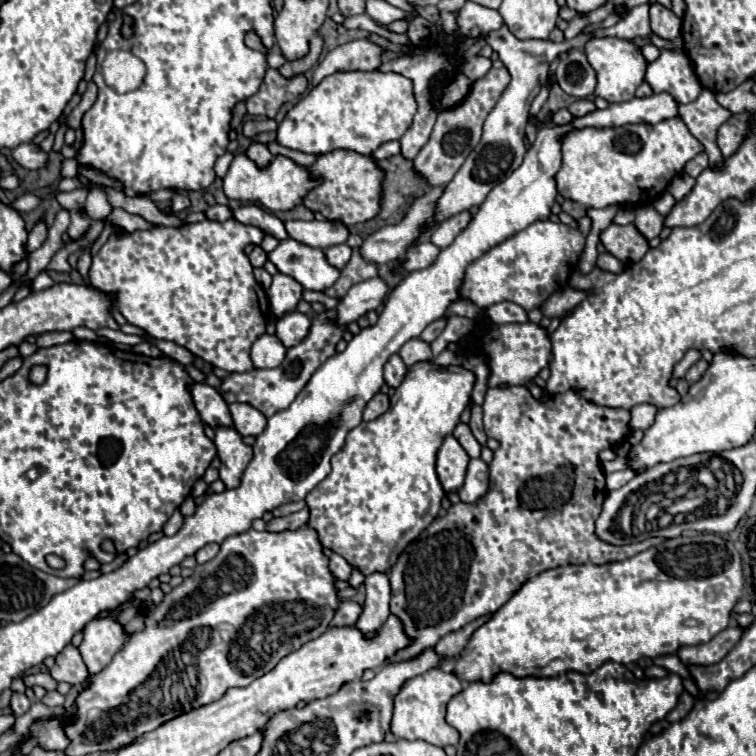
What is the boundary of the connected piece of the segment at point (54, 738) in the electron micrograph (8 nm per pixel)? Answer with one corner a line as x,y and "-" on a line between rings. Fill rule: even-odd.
50,718
46,722
32,726
32,732
34,732
34,740
46,750
62,752
68,746
68,738
64,736
62,722
56,720
56,718

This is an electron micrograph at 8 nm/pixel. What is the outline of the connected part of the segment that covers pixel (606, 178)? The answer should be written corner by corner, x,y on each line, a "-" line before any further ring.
664,120
660,124
626,124
616,128
576,128
562,136
560,148
562,168
556,174
558,192
586,208
606,208
610,204
636,206
644,204
646,200
650,204
666,190
670,180
682,172
684,164
704,150
704,146
688,132
682,120

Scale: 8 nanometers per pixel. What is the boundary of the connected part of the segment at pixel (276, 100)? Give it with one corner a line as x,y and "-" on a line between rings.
268,70
266,78
260,86
260,90
256,92
256,96
246,100
246,110
250,116
268,116
274,118
278,108
284,102
296,100
304,90
306,90
308,82
304,76
296,76
292,80
286,80
280,76
278,70

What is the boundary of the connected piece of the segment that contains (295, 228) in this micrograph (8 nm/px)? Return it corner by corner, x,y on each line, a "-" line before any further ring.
286,220
284,222
286,232
290,238
314,246
314,248
330,248
334,244
342,244
348,238
348,228
342,228
342,222
330,222
330,220

